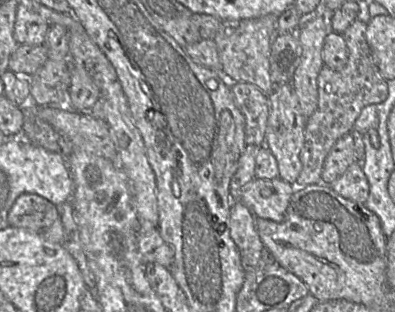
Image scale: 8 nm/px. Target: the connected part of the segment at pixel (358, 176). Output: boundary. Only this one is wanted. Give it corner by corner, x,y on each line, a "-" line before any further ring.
355,162
329,185
333,191
342,197
364,204
369,195
369,182
361,163

